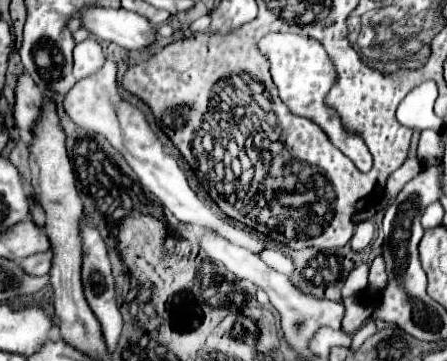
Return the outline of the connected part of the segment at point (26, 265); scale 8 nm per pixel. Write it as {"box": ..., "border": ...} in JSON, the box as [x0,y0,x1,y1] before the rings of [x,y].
{"box":[20,251,52,275],"border":[[[52,251],[22,259],[20,267],[22,267],[22,271],[26,271],[26,275],[46,275],[50,269],[50,261],[52,261]]]}

